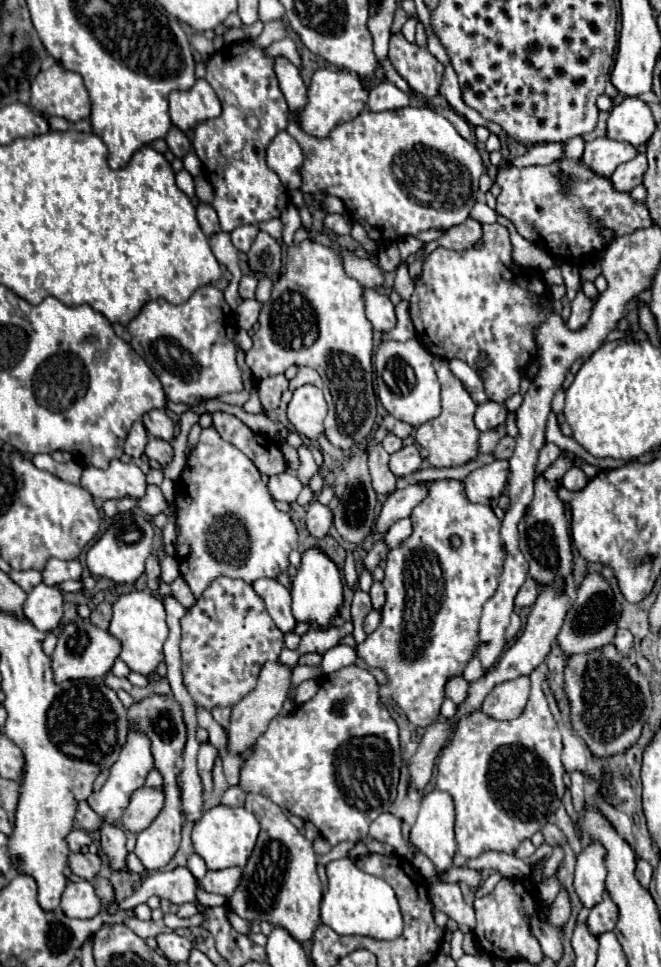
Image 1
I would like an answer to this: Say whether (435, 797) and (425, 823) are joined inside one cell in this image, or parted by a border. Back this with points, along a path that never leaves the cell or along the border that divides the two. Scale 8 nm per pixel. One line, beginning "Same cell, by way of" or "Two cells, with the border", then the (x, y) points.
Same cell, by way of (431, 810)

